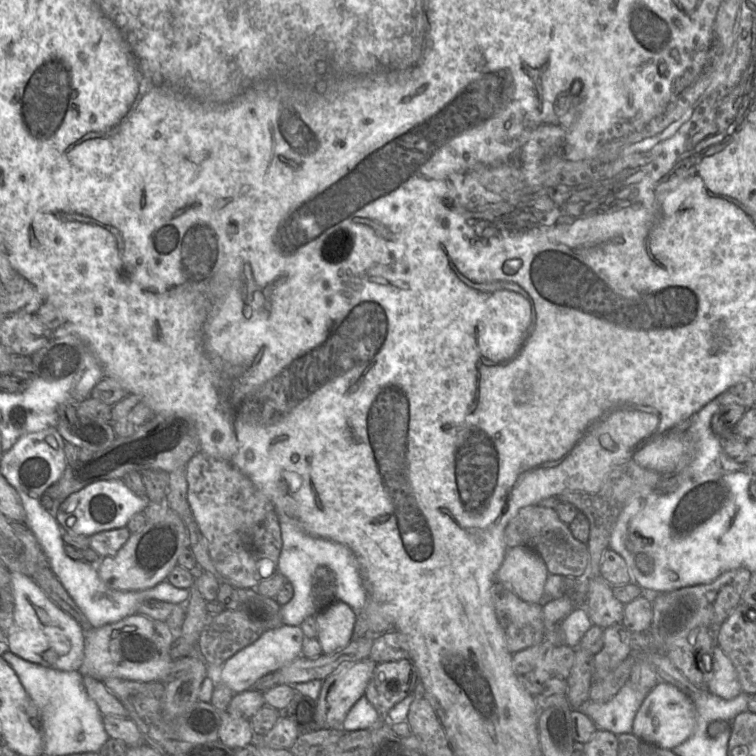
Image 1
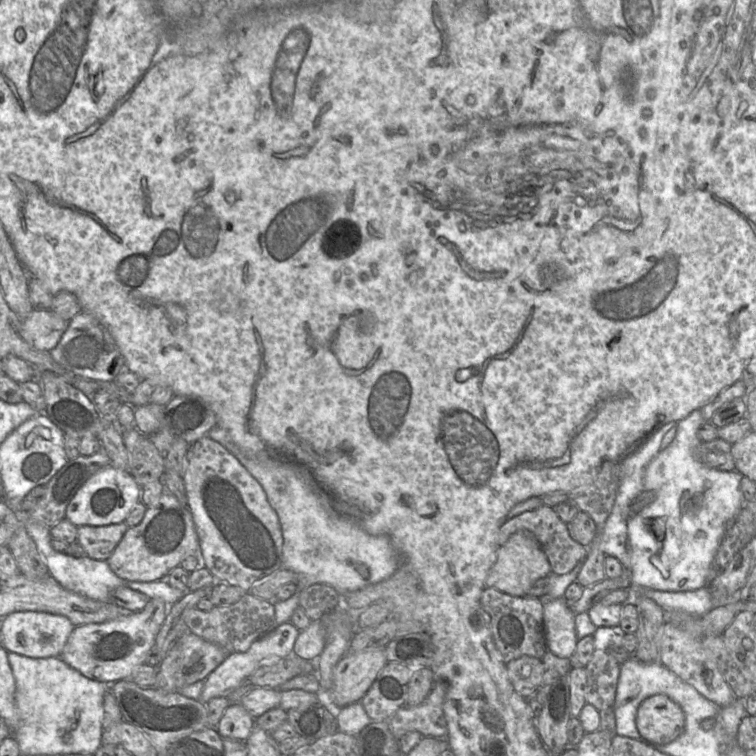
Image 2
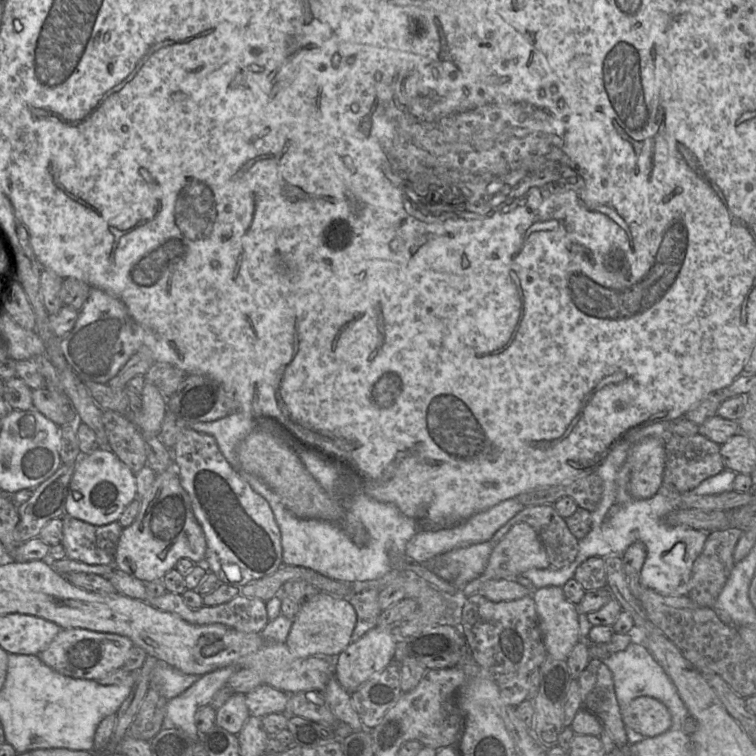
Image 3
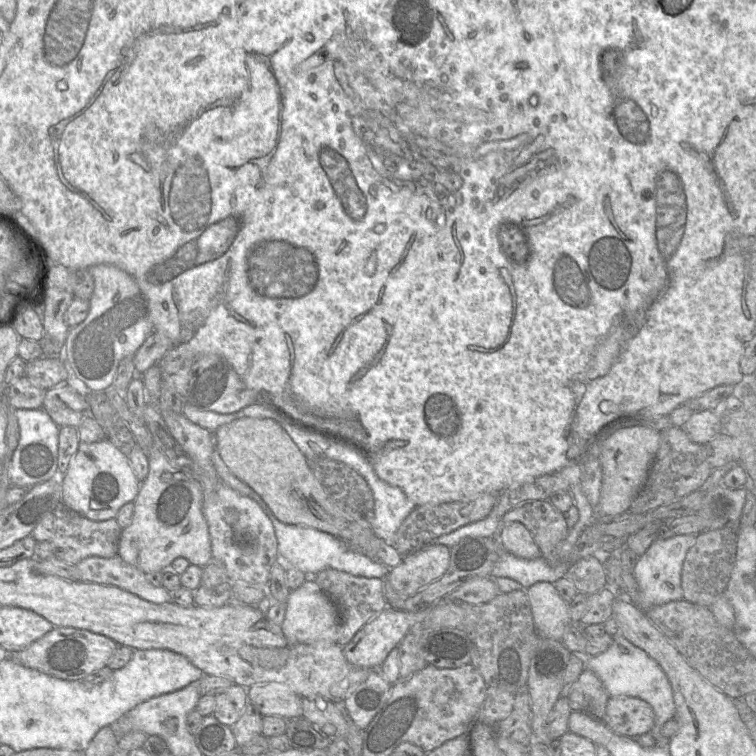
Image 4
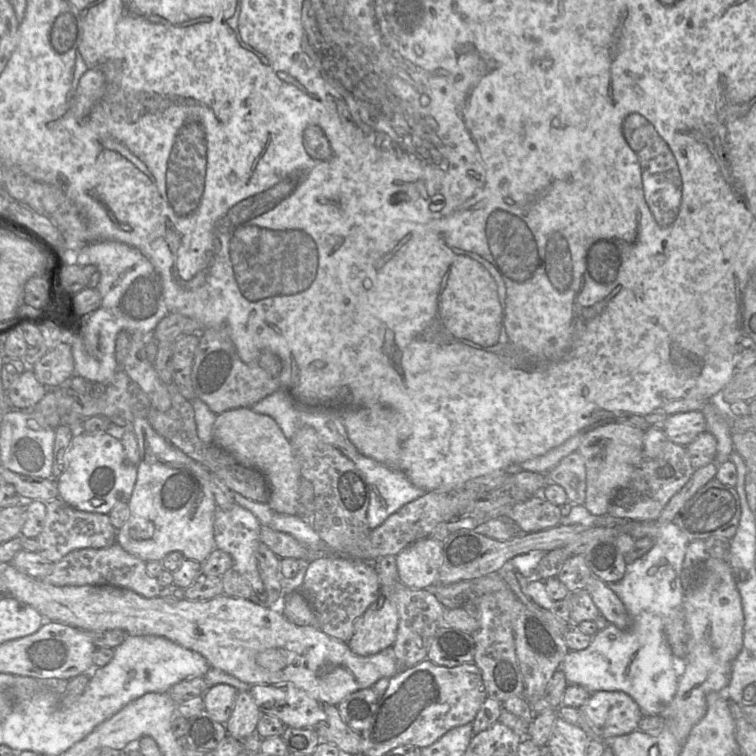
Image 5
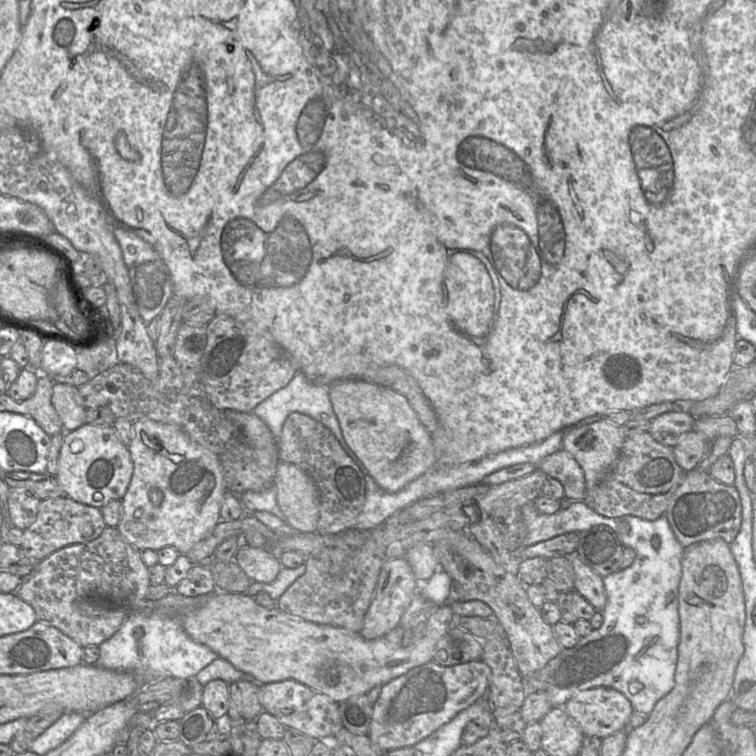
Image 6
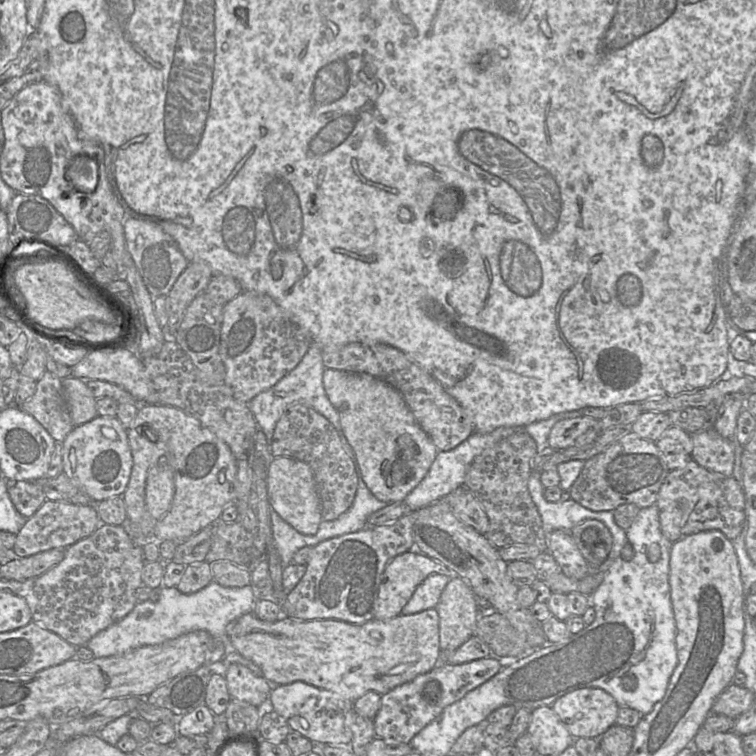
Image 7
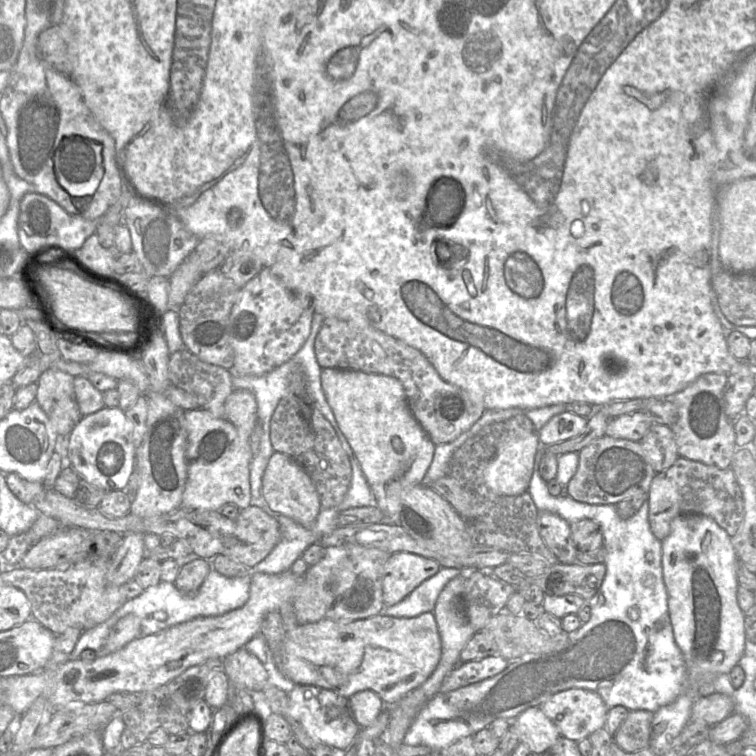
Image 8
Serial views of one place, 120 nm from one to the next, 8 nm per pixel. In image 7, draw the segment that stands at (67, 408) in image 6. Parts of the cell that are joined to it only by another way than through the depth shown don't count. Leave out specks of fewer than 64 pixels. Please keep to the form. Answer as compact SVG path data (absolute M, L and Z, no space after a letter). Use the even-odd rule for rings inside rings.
M75 377L63 379L62 388L74 426L98 416L96 398L84 380Z

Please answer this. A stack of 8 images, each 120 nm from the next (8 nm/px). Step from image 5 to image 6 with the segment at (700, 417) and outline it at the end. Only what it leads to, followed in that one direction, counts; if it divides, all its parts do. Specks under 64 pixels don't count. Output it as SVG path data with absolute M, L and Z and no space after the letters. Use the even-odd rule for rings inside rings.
M666 412L650 421L648 433L655 441L673 447L681 434L693 430L694 421L695 418L687 412Z

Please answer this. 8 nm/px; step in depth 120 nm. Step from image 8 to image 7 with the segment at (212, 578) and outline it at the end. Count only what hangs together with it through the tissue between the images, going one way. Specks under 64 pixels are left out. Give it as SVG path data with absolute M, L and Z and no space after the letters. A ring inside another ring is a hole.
M212 580L207 586L192 594L183 594L176 587L161 586L153 590L150 599L138 602L128 615L97 633L85 646L93 652L94 658L121 656L142 646L161 644L189 632L202 630L208 632L213 641L212 650L207 654L204 663L210 666L222 660L231 651L235 651L228 636L228 625L244 614L254 613L256 601L251 584L244 587L223 587Z

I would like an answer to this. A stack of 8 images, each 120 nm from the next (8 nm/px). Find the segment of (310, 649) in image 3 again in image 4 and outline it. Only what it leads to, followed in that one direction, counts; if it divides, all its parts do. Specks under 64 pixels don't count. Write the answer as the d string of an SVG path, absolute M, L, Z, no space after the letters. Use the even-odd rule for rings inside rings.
M312 578L290 591L281 625L282 632L290 644L313 644L317 641L336 643L339 625L339 613L334 602Z

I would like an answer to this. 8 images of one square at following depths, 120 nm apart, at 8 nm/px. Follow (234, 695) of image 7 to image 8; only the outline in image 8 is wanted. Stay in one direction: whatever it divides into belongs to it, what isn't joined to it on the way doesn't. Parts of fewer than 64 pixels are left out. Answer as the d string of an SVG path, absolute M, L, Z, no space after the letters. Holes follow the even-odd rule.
M244 648L223 658L222 667L229 680L240 684L249 692L262 691L268 682L263 664Z

